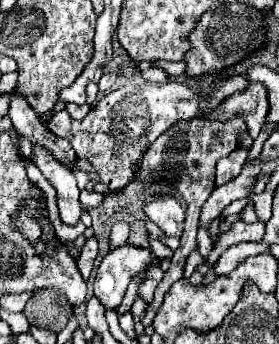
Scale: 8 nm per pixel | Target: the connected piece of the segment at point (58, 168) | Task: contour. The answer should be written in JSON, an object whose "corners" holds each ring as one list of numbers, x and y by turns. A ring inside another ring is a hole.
{"corners":[[41,146,33,148,33,162,43,172,43,176,51,182,51,186,57,190,57,206,59,206,61,220,69,226,75,226,81,220,83,206,79,202,79,188,73,172,63,164,59,164]]}

